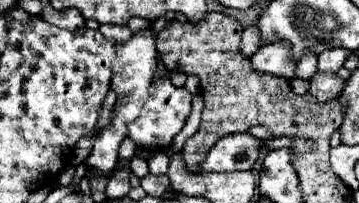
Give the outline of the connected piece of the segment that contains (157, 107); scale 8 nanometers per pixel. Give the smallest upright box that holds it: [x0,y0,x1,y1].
[129,75,191,153]

